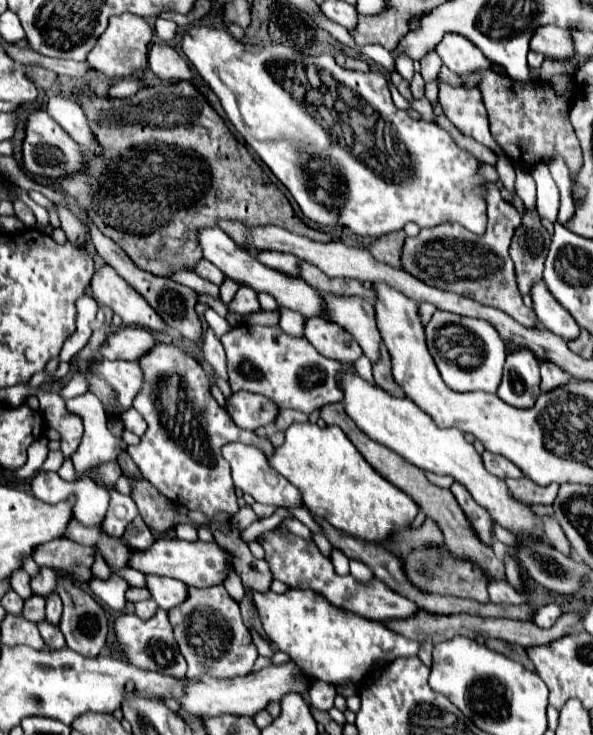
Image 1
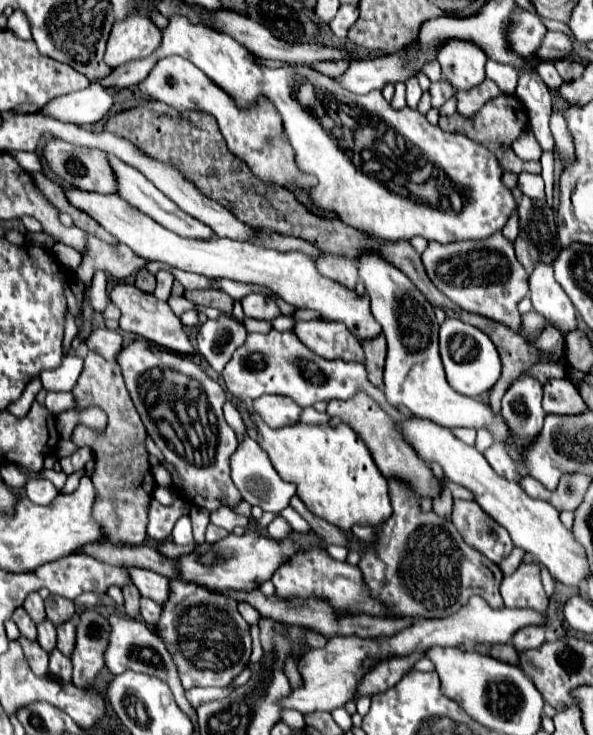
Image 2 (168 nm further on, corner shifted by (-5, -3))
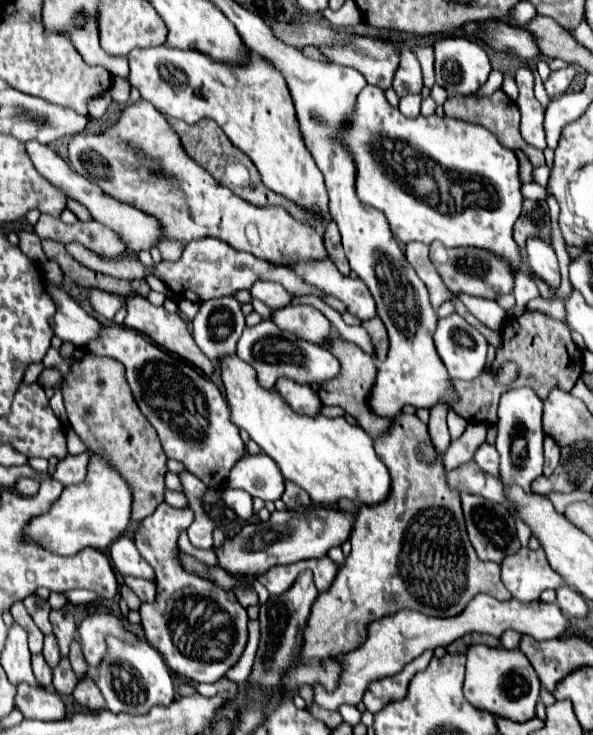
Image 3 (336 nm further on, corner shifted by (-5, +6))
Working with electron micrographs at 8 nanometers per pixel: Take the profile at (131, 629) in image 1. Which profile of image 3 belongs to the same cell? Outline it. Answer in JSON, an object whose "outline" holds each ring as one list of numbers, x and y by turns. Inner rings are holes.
{"outline":[[97,613,83,619,77,633,83,657,91,669,95,669,101,663,101,657,105,657,107,635,117,635,125,641,135,641,135,635,127,627,127,621,119,615,109,615,109,613]]}

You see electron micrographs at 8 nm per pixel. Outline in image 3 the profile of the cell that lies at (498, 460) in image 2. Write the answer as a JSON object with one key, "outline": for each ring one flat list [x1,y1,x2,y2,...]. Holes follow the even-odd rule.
{"outline":[[483,443,483,445,475,451,473,461,475,461,483,471,487,471,487,473,491,473,491,475,497,477,497,469,499,469,499,453,497,453,497,449,495,449,493,445]]}

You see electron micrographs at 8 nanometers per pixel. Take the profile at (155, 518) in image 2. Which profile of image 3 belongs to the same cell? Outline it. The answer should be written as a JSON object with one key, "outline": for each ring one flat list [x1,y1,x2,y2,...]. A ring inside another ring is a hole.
{"outline":[[161,503,153,515,145,517,135,531,135,545,155,571,157,597,153,603,143,603,141,623,147,641,165,657,169,669,197,683,219,681,241,657,247,643,247,613,237,603,233,593,227,593,227,605,221,597,215,601,215,591,225,591,219,585,187,571,179,559,177,539,193,523,191,509,173,509]]}

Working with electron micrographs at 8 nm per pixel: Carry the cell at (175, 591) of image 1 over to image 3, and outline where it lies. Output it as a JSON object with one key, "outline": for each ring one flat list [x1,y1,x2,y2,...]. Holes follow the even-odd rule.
{"outline":[[121,535,113,545,111,545,111,559,115,563,115,569,121,575,131,575,131,577,143,577,153,581,153,569,151,565,141,557,137,551,133,539,127,535]]}

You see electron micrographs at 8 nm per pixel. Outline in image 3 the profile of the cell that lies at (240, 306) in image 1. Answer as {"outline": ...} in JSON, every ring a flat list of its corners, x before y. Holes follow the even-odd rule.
{"outline":[[257,281,251,287,251,295,261,299,271,309,281,309,291,303,291,295,285,291,285,287,273,281]]}

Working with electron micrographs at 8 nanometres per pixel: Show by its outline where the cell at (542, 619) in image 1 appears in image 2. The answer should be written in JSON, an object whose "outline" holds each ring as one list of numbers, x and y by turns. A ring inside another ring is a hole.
{"outline":[[525,626,515,632,513,644,517,650,529,650,537,648,545,642,545,628,543,626]]}

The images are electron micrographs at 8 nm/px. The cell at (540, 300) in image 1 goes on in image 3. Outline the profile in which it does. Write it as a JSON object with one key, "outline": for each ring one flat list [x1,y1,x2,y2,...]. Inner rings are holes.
{"outline":[[529,237,525,243,525,251,527,251,527,261,533,273,537,273,537,277,541,277,543,281,549,281,549,285,557,289,559,287,559,263,557,263,557,255,551,243,539,237]]}

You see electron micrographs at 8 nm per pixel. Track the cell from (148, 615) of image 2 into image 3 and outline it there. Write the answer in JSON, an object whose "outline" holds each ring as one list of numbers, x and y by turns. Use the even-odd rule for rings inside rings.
{"outline":[[125,577,125,585,131,587,141,601,147,601,147,603,155,601,155,583,153,581,139,579,139,577]]}

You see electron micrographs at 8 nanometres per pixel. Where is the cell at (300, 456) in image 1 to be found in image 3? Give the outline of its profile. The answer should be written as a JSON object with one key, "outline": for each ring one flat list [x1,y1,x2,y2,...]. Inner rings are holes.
{"outline":[[237,355,217,359,221,379,231,409,231,421,249,433,249,437,269,455,281,469,287,481,305,489,315,505,335,505,337,499,347,497,355,503,381,503,391,489,391,477,373,449,371,437,361,429,349,425,343,417,327,419,305,417,291,409,277,387,265,389,257,381,255,369]]}

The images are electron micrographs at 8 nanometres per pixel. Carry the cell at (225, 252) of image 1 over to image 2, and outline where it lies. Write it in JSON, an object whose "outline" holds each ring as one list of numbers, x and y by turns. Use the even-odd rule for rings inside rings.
{"outline":[[107,154,107,160,109,160,109,166,111,166,111,170,113,170,113,174,115,174,115,180,117,180,117,194,119,194,123,200,127,200,131,206,135,206,137,210,141,210,143,214,151,216,151,218,157,220,161,226,169,228,171,232,175,232,175,234,179,234,179,236,197,238,197,240,211,240,211,238,213,238,213,230,211,230,207,224,203,224,203,222,199,222,197,218,185,214,183,210,179,210,179,206,177,206,175,202,171,202,161,190,157,190,157,186,153,186,153,182,149,182,137,168,133,168,133,166,129,166,129,164,125,164,125,162,121,162,121,160,119,160,117,156,113,156,113,154]]}

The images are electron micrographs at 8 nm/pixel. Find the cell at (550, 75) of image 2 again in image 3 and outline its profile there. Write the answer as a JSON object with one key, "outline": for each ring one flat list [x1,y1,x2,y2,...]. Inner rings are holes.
{"outline":[[567,65,565,69,559,69,551,75,551,79,545,83,545,89,547,89,547,95,549,97,557,97,561,93,565,93,565,89,569,87,569,83,573,81,575,77,575,65]]}

